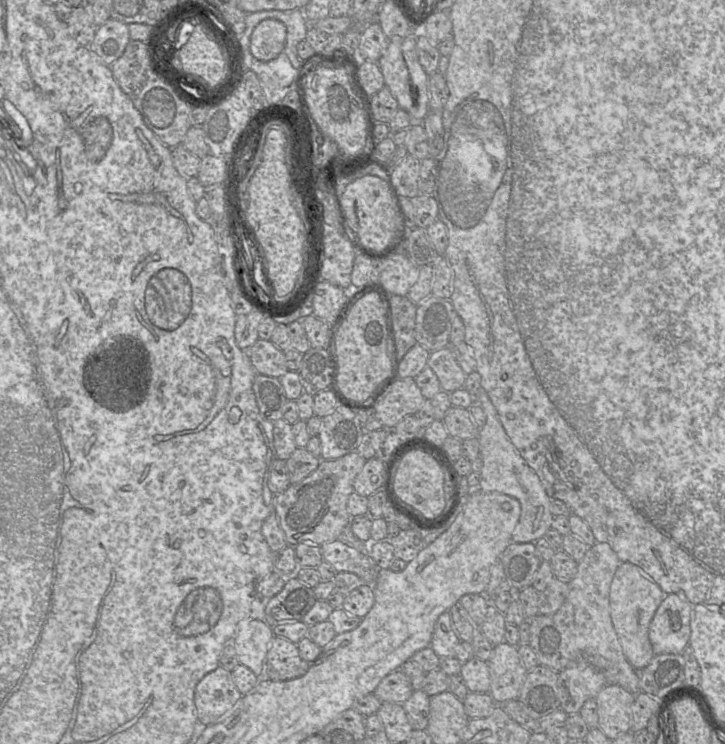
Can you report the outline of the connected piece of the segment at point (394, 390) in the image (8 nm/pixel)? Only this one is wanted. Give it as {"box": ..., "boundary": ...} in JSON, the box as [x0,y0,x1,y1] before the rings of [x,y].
{"box":[373,378,425,430],"boundary":[[[399,378],[380,397],[373,412],[382,428],[392,430],[407,416],[415,415],[425,400],[414,379]]]}

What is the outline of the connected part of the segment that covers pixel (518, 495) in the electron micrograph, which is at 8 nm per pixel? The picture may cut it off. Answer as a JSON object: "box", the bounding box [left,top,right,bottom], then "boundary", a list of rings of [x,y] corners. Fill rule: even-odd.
{"box":[474,388,554,543],"boundary":[[[480,388],[474,397],[475,402],[483,408],[486,415],[486,422],[480,428],[477,436],[482,461],[479,490],[498,492],[517,499],[521,506],[521,514],[512,534],[512,543],[534,543],[544,537],[545,533],[551,528],[554,519],[551,513],[552,499],[547,494],[538,475],[528,466],[509,439],[488,394]]]}

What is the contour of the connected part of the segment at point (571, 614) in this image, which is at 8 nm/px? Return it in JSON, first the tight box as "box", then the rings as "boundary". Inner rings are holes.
{"box":[527,543,640,694],"boundary":[[[596,543],[589,547],[583,559],[578,562],[575,576],[569,581],[569,593],[561,608],[550,615],[537,615],[532,619],[527,619],[530,627],[528,644],[536,653],[540,665],[560,672],[576,663],[588,662],[602,672],[607,684],[619,685],[632,694],[638,694],[640,692],[639,672],[626,659],[610,615],[610,586],[621,563],[607,543]]]}

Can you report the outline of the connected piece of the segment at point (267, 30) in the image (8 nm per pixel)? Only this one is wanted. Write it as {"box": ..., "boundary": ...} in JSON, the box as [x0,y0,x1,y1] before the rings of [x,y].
{"box":[251,19,286,62],"boundary":[[[265,19],[259,22],[251,34],[251,54],[263,62],[275,59],[284,51],[286,35],[285,24],[278,20]]]}

